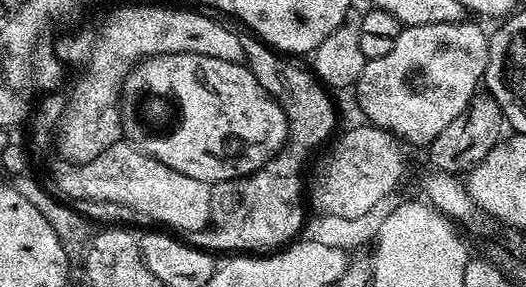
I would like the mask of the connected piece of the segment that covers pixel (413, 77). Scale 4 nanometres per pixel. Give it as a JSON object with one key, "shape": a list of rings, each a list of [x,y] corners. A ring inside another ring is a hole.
{"shape":[[[467,23],[404,27],[389,54],[367,61],[353,92],[364,117],[374,127],[392,132],[408,145],[430,146],[469,106],[487,71],[489,36]]]}

